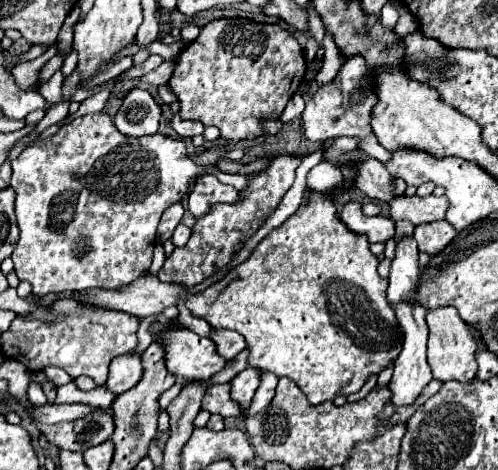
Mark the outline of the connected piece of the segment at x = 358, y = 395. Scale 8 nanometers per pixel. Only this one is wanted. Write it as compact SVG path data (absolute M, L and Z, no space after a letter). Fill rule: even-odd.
M371 375L368 381L363 385L360 391L347 396L348 402L357 402L367 396L367 394L375 387L377 381L376 375Z

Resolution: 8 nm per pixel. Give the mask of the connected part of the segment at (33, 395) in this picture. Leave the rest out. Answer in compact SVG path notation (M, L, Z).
M32 383L32 385L28 387L28 399L30 399L30 403L36 406L46 405L46 403L48 403L48 399L46 399L42 387L36 385L36 383Z

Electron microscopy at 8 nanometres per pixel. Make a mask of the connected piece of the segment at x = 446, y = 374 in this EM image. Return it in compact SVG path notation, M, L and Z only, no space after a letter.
M438 307L428 311L426 315L428 321L428 329L430 329L430 339L428 339L428 363L432 367L432 373L436 379L440 379L442 383L446 381L460 381L460 383L470 383L476 379L476 351L478 351L478 343L470 331L470 327L460 319L458 311L454 311L452 307Z

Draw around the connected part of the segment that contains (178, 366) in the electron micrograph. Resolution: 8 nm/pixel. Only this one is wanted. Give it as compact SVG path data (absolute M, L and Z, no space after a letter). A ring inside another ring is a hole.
M156 323L152 327L152 331L164 343L164 347L166 347L166 367L168 367L170 373L176 375L176 379L206 381L212 375L216 375L218 371L222 371L224 365L226 365L226 359L216 353L216 347L208 337L200 337L200 335L188 331L186 327L178 327L178 325L170 327L168 323Z

